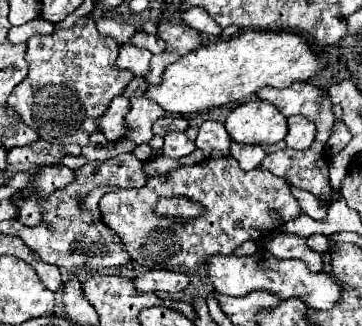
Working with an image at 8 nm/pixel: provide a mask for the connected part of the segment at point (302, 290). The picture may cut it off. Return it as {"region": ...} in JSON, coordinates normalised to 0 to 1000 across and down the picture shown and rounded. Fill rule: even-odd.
{"region":[[[707,770],[685,788],[652,782],[591,782],[575,794],[575,850],[586,856],[602,899],[635,911],[674,911],[696,893],[740,893],[773,917],[823,911],[843,933],[878,951],[906,951],[923,942],[939,911],[939,883],[898,834],[851,831],[845,807],[829,794],[773,801],[740,770]]]}

